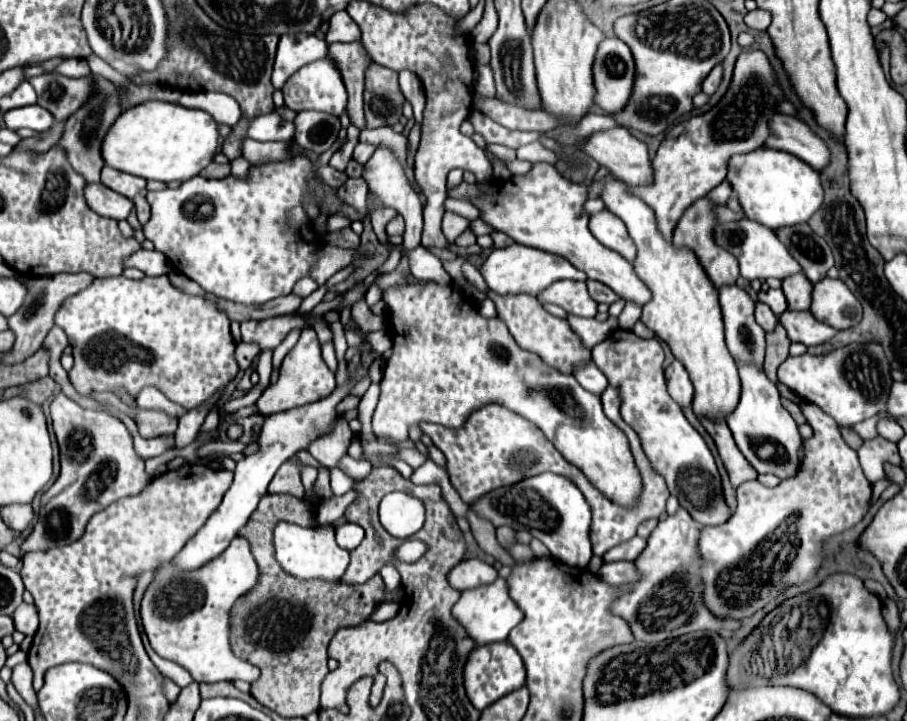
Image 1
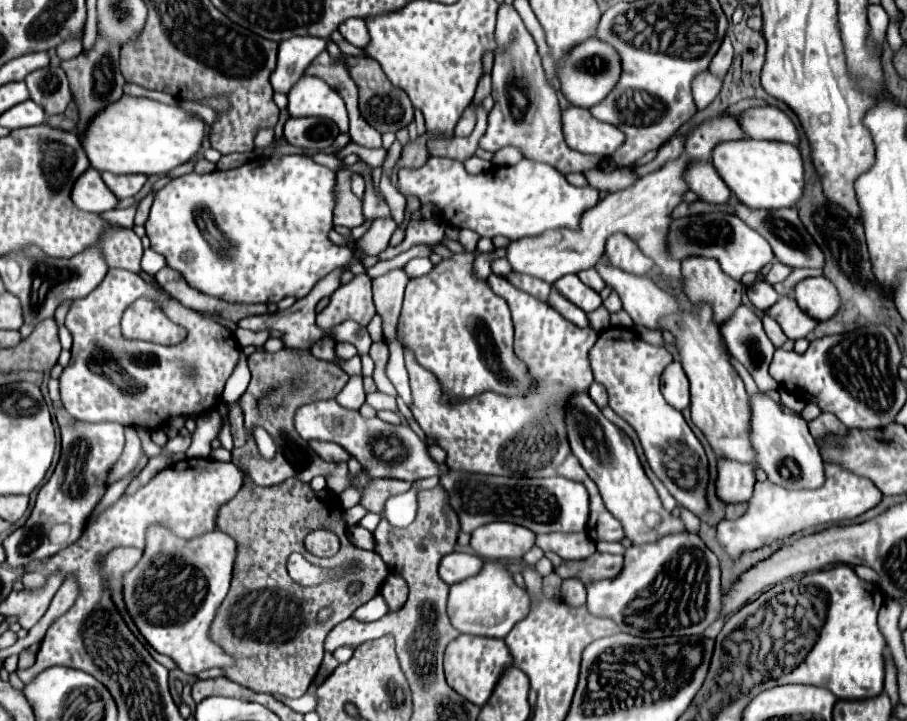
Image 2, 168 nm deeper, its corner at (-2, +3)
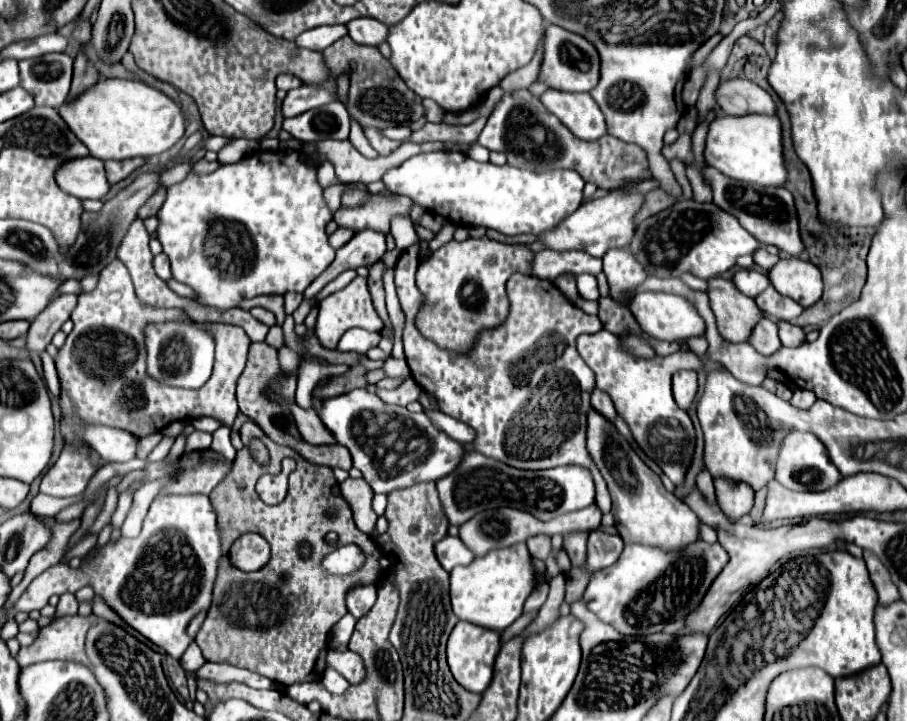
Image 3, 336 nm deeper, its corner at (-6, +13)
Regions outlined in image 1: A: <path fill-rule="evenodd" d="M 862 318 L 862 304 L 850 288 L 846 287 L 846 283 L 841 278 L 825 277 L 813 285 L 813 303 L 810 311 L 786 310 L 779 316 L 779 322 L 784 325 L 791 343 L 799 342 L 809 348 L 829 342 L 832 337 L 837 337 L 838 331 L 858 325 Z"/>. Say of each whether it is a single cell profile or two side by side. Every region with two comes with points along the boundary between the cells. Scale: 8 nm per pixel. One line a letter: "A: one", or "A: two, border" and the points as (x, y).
A: two, border (808, 311), (823, 321), (838, 330)

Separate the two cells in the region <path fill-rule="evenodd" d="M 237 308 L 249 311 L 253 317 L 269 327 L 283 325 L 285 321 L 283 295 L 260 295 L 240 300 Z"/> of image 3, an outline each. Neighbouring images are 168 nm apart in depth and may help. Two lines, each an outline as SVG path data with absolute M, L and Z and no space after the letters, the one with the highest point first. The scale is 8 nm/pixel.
M260 295L250 299L240 300L237 308L249 311L256 306L265 307L274 313L277 324L283 325L285 321L284 298L283 295Z
M256 306L252 309L249 309L249 313L258 319L258 321L261 321L264 324L268 324L269 327L277 325L277 320L274 313L265 307Z

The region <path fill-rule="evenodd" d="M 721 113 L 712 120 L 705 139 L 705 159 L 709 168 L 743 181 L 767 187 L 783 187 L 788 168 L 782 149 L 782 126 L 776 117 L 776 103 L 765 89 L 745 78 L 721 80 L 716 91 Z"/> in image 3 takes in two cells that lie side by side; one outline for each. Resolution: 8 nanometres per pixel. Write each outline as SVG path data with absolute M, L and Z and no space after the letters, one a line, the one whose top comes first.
M734 76L721 80L716 91L716 104L721 113L742 117L762 114L776 116L776 103L765 89L745 78Z
M720 113L712 120L705 139L705 159L709 168L743 181L767 187L783 187L788 168L782 149L782 126L776 116L753 114L735 117Z

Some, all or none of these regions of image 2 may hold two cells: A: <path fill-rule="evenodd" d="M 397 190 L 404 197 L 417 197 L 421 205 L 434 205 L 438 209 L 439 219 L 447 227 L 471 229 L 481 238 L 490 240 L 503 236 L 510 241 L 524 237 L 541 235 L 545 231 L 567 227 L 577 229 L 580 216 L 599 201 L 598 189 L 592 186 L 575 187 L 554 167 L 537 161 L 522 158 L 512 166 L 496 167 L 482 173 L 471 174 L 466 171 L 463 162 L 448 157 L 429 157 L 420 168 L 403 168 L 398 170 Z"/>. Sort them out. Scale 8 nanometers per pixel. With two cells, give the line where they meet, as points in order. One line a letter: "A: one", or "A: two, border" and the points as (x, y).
A: one

